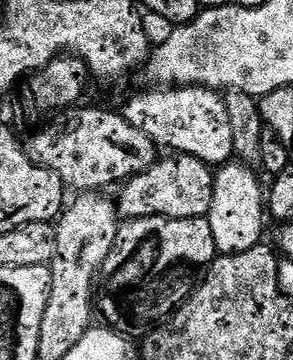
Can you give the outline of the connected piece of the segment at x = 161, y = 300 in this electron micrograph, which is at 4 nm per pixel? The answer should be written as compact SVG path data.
M132 218L120 225L113 240L113 248L97 275L97 293L93 306L116 334L143 336L149 328L167 321L187 297L195 291L206 269L215 261L217 251L213 244L213 228L206 218Z

